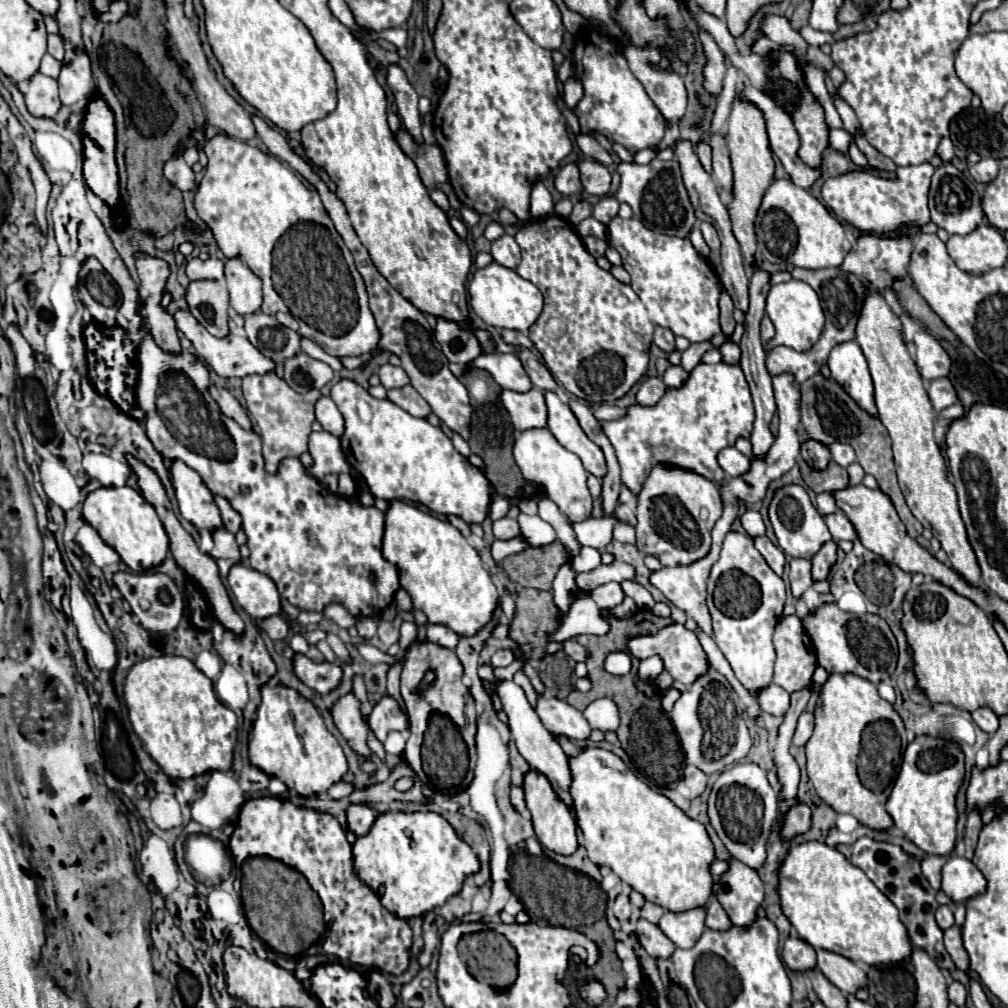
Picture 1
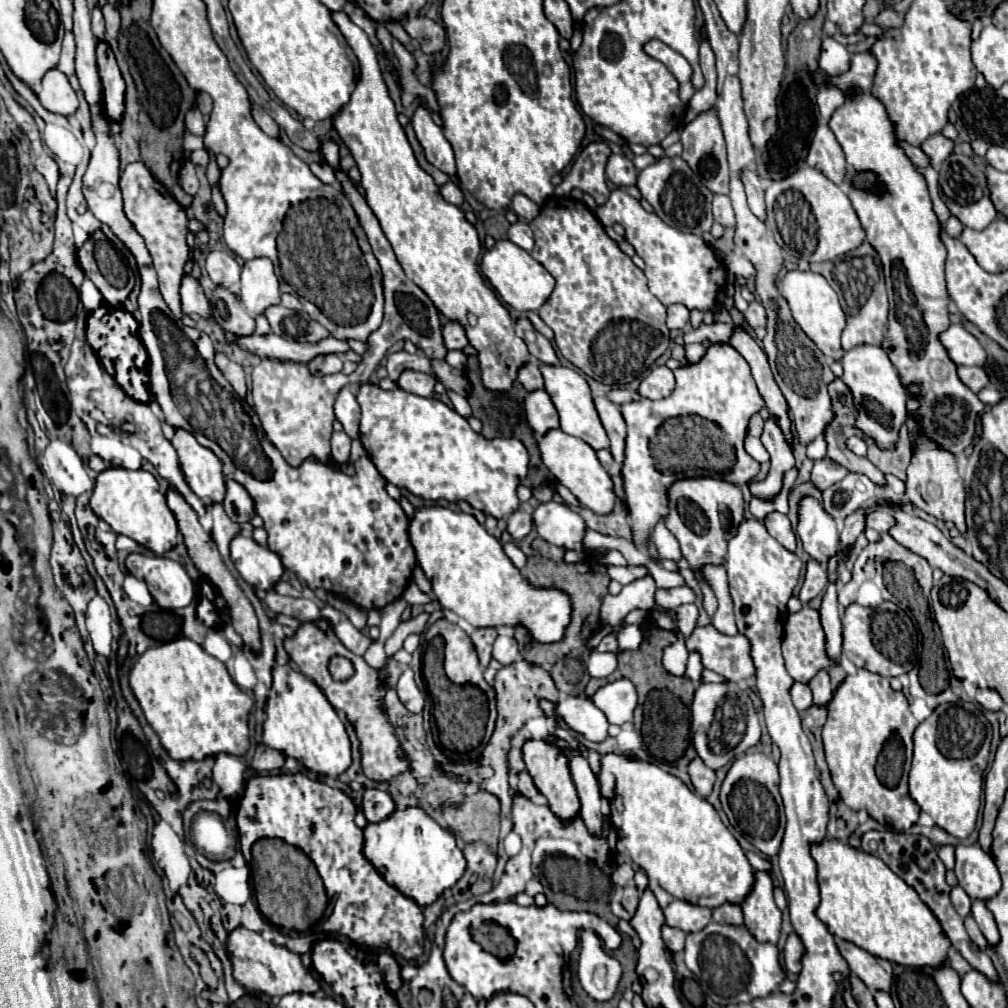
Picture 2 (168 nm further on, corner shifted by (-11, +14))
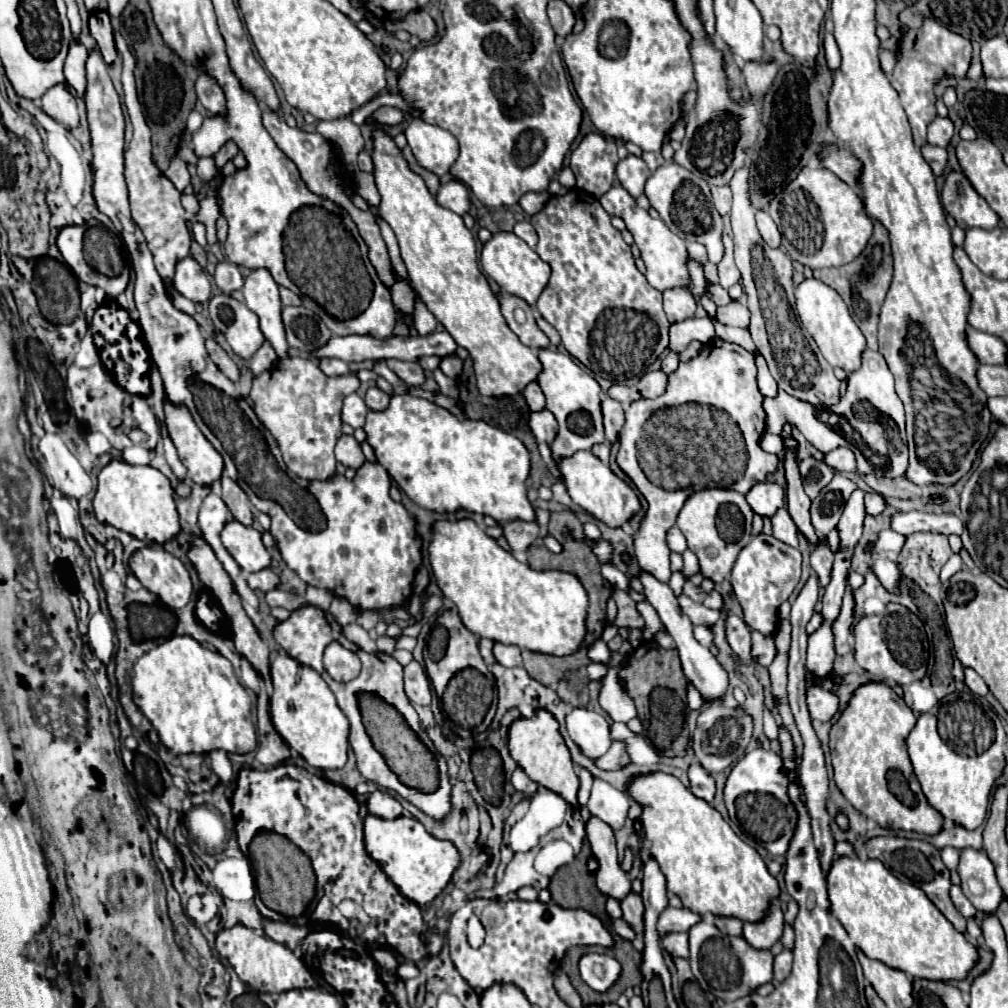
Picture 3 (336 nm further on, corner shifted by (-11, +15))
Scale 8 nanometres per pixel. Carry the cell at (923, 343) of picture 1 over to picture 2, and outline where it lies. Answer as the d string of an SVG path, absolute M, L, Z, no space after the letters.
M951 324L939 338L941 338L943 346L947 346L947 352L951 354L951 360L955 364L985 366L987 354L983 350L983 346L961 324Z

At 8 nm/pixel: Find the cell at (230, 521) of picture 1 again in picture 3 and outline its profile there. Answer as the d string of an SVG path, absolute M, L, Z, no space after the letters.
M229 477L221 479L221 487L223 487L223 501L229 507L233 519L237 519L245 527L251 527L253 511L251 511L251 503L249 503L249 497L245 495L245 491Z

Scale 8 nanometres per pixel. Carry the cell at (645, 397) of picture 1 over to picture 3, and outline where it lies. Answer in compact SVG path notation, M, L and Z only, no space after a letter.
M659 369L659 371L651 371L651 373L647 373L647 375L643 375L643 377L639 379L637 389L639 389L639 393L641 393L643 397L655 399L655 397L663 395L665 389L667 389L667 375L665 375L661 369Z

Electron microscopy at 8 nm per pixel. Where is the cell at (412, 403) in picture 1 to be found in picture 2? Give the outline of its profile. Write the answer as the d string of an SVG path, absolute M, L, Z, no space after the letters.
M403 370L401 378L399 378L399 388L417 394L417 396L431 396L433 394L433 376L431 374L423 374L423 372L415 372L415 370Z

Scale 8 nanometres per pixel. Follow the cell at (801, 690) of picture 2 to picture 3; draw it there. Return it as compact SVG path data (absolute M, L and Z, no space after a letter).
M811 685L807 687L807 709L813 719L829 721L839 709L839 701L831 691L819 685Z

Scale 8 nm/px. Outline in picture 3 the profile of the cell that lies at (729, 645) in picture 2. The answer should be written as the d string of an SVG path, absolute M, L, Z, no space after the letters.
M753 631L751 633L751 661L757 663L757 665L763 665L763 667L769 667L773 657L775 657L775 643L773 643L773 637L763 637L761 633Z

